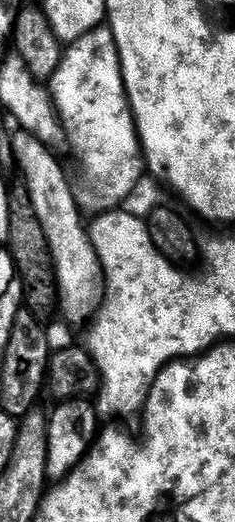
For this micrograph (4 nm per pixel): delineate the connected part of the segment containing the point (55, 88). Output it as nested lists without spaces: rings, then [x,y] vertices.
[[[110,26],[95,27],[64,50],[59,67],[49,80],[49,90],[73,143],[75,139],[79,146],[84,165],[103,186],[104,193],[111,199],[133,194],[145,176],[145,160]]]

